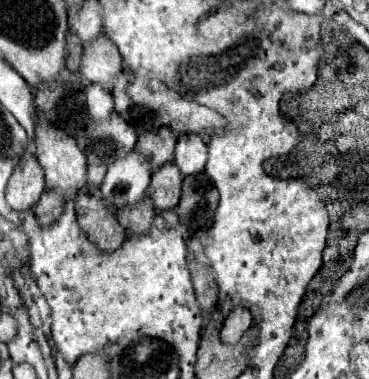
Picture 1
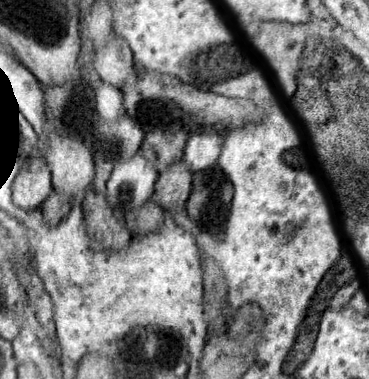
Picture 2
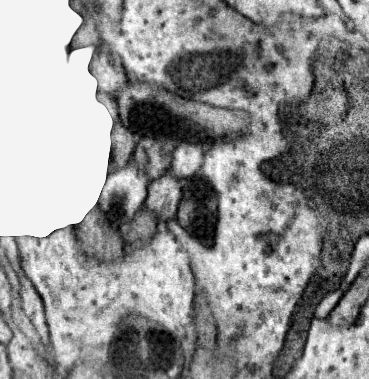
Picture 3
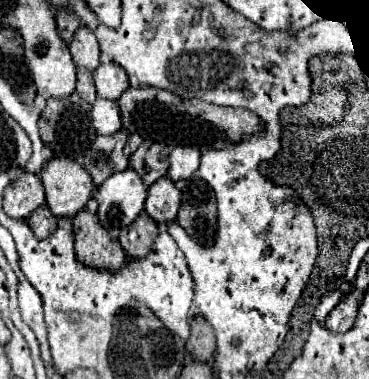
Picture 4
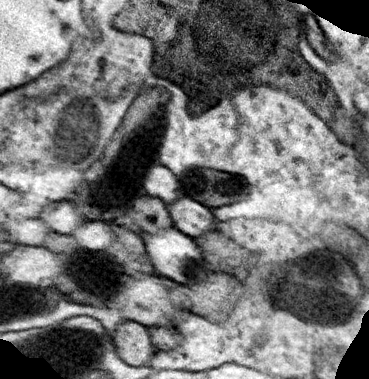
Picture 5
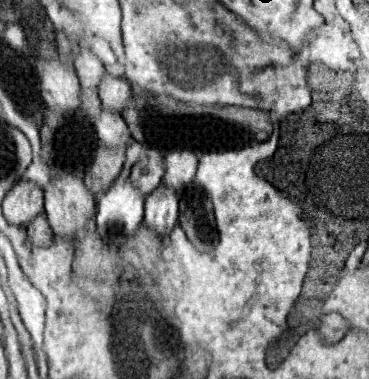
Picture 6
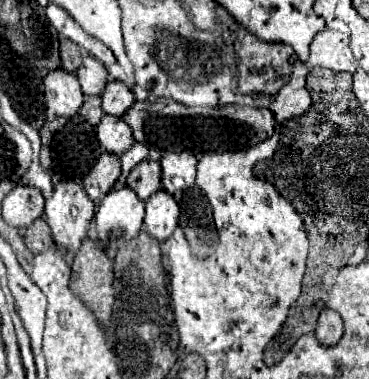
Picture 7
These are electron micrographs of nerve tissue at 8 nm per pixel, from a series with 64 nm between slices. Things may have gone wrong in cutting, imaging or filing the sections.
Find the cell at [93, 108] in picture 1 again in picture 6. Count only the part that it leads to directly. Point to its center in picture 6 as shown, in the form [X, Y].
[111, 128]

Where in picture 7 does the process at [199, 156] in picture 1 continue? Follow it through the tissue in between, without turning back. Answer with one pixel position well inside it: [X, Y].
[179, 169]

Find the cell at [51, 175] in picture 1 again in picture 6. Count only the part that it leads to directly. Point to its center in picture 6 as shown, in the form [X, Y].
[68, 202]

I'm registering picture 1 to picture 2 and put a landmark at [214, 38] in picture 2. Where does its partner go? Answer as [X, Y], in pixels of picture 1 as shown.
[193, 49]

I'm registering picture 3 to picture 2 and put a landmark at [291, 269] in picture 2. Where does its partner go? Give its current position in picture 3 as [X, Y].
[277, 276]

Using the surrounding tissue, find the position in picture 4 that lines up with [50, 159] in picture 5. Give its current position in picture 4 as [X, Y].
[162, 53]

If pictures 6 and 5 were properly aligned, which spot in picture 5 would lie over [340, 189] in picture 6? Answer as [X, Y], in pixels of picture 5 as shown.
[243, 45]

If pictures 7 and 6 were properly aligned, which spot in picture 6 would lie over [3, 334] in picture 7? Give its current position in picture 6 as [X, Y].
[3, 334]

